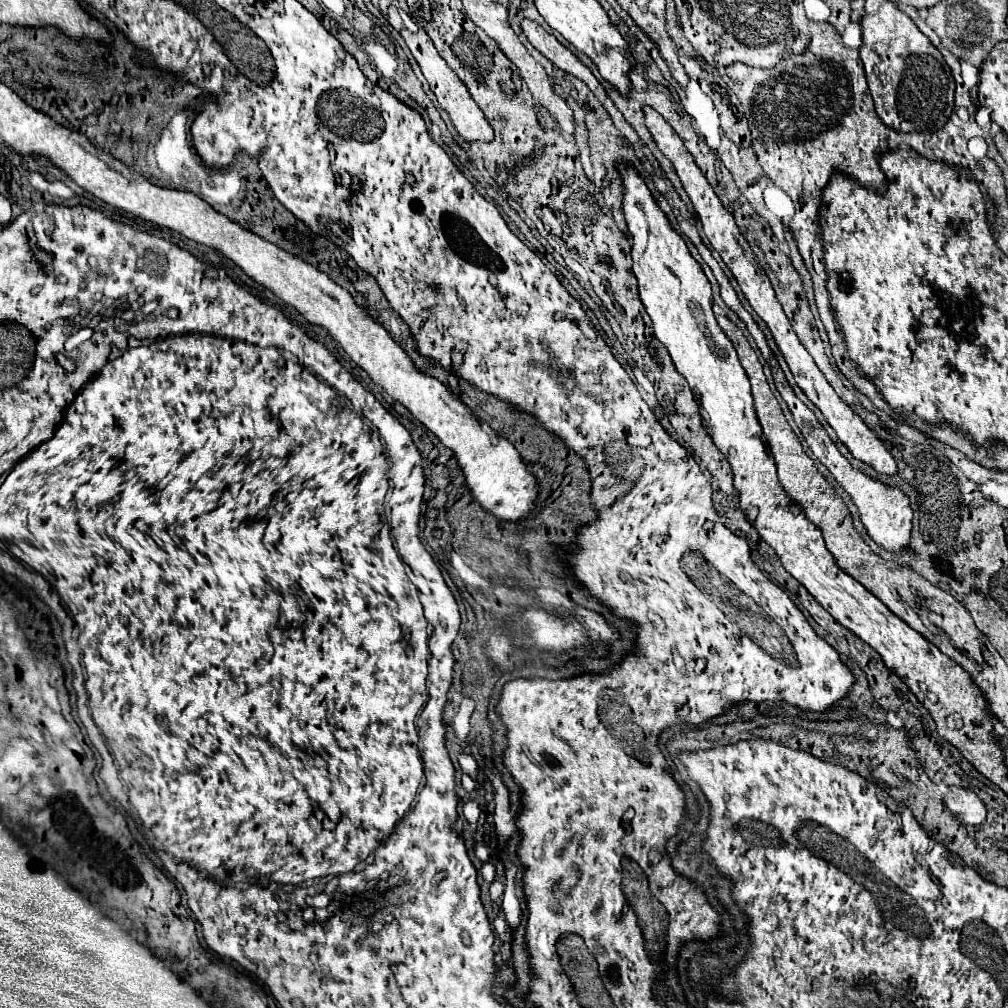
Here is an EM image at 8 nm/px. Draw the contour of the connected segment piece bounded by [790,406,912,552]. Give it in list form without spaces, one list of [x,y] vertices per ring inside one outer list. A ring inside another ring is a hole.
[[[790,406],[794,420],[804,436],[804,440],[808,442],[812,454],[832,472],[832,476],[836,478],[836,482],[852,496],[858,512],[860,512],[860,520],[866,526],[870,538],[880,544],[886,550],[898,552],[904,546],[908,546],[908,538],[910,538],[910,530],[912,530],[912,508],[908,502],[908,496],[902,490],[896,490],[876,478],[870,478],[868,474],[864,474],[862,470],[856,470],[838,450],[838,446],[834,444],[834,440],[828,436],[828,432],[822,428],[820,420],[808,410],[808,408],[794,408]]]

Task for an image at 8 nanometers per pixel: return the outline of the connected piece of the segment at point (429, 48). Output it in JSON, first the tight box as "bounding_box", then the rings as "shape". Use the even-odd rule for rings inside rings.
{"bounding_box":[398,22,494,142],"shape":[[[402,22],[398,24],[398,30],[400,30],[400,34],[402,34],[406,46],[410,48],[412,56],[416,58],[416,62],[418,62],[418,66],[420,66],[420,70],[422,70],[426,82],[430,84],[432,92],[436,94],[438,104],[448,112],[448,116],[450,116],[452,124],[456,126],[458,134],[460,134],[464,140],[468,140],[468,142],[472,142],[472,140],[490,142],[494,134],[492,134],[492,128],[490,128],[488,120],[484,118],[484,114],[482,114],[482,110],[478,108],[478,104],[472,100],[472,96],[470,96],[468,88],[462,84],[462,80],[452,72],[452,68],[450,68],[450,66],[444,62],[444,58],[438,54],[438,50],[434,48],[432,40],[428,38],[428,34],[426,34],[424,30],[418,30],[418,32],[404,30],[404,24],[402,24]]]}

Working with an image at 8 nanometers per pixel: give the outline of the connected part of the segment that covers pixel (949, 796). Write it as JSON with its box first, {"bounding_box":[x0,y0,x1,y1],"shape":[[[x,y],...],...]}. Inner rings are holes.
{"bounding_box":[944,786,986,826],"shape":[[[958,786],[948,788],[944,796],[944,806],[950,810],[954,818],[970,826],[980,826],[986,818],[986,808],[982,800],[972,790],[966,788],[958,788]]]}

